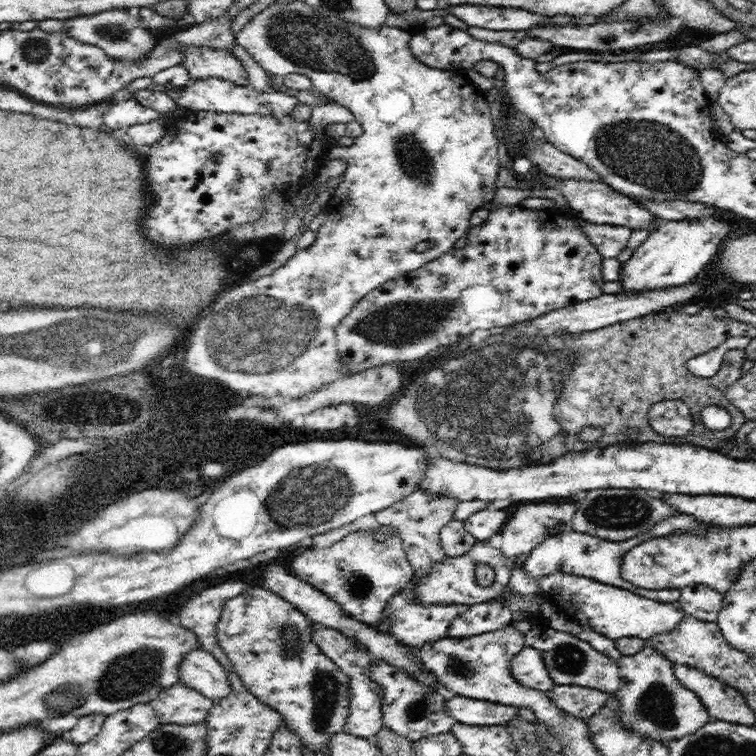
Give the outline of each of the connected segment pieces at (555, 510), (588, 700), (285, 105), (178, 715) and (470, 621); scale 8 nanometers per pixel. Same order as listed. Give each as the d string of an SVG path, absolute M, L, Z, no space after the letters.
M576 500L562 504L524 504L524 506L512 504L506 508L505 523L500 526L499 531L502 535L502 544L498 550L510 572L522 567L527 556L544 540L568 532L573 514L577 510Z
M553 685L550 690L544 691L548 701L554 703L560 710L576 715L583 721L592 716L608 696L607 693L595 688L576 685Z
M216 76L190 78L183 87L173 92L173 96L179 108L182 109L240 112L244 114L259 112L260 114L274 116L290 113L298 103L292 96L280 91L267 90L266 92L260 92L250 84L236 84L231 80Z
M180 680L162 688L150 703L156 717L164 724L196 724L205 720L213 707L211 698Z
M500 597L472 604L452 621L450 637L467 639L478 634L493 632L511 622L511 618L508 605Z

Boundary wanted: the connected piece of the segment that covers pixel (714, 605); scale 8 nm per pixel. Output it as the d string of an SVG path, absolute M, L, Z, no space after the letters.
M707 584L691 585L680 590L677 600L684 614L703 621L716 621L722 593Z

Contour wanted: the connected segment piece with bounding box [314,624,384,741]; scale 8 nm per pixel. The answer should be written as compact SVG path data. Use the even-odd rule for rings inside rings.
M315 625L315 640L320 648L336 661L344 672L348 673L351 680L351 711L349 716L348 730L356 736L368 737L368 740L376 740L374 734L383 726L383 702L384 687L374 677L374 662L376 662L354 639L349 639L346 635L340 634L324 626Z

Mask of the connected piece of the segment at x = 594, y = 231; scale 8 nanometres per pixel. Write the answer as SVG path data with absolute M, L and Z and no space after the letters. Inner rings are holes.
M591 223L586 228L586 231L587 235L591 237L591 241L596 245L596 248L605 259L620 256L626 250L628 238L632 234L632 231L626 227L611 224L597 225Z

